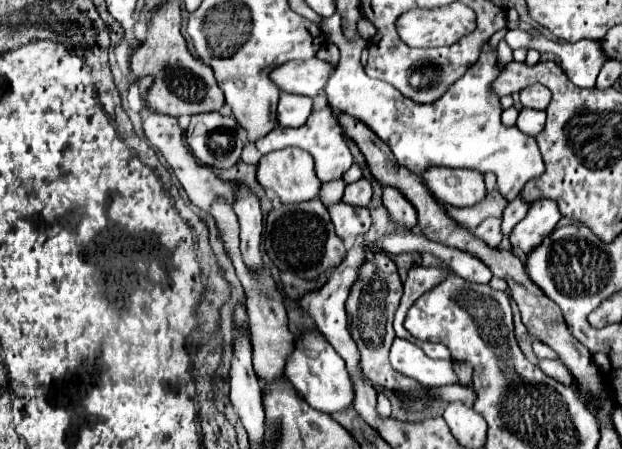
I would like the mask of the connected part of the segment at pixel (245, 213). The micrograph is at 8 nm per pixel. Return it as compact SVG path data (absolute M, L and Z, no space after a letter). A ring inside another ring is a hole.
M237 182L237 186L239 192L233 210L241 226L241 256L245 256L245 264L249 264L249 268L265 268L259 250L263 232L263 214L259 210L259 200L241 182Z

